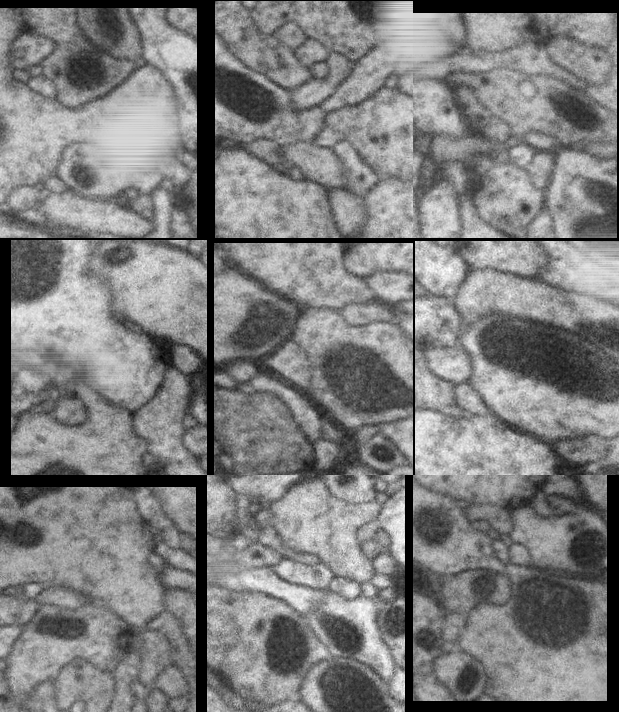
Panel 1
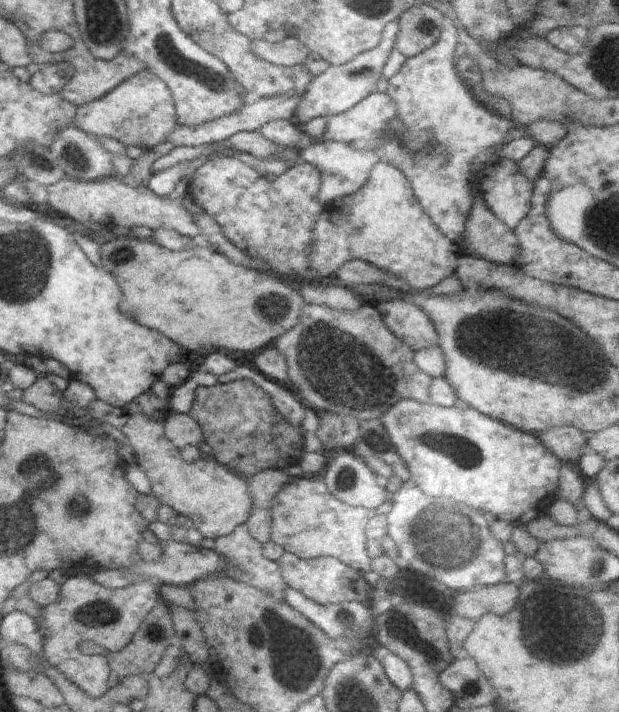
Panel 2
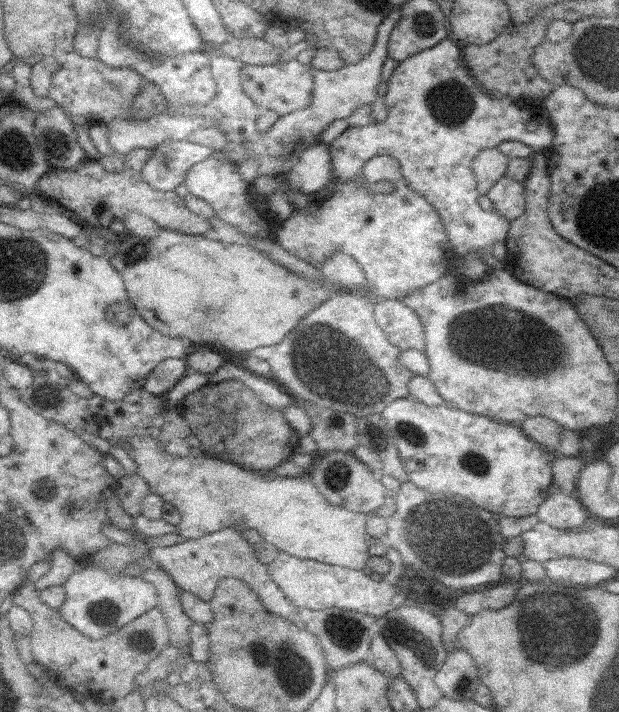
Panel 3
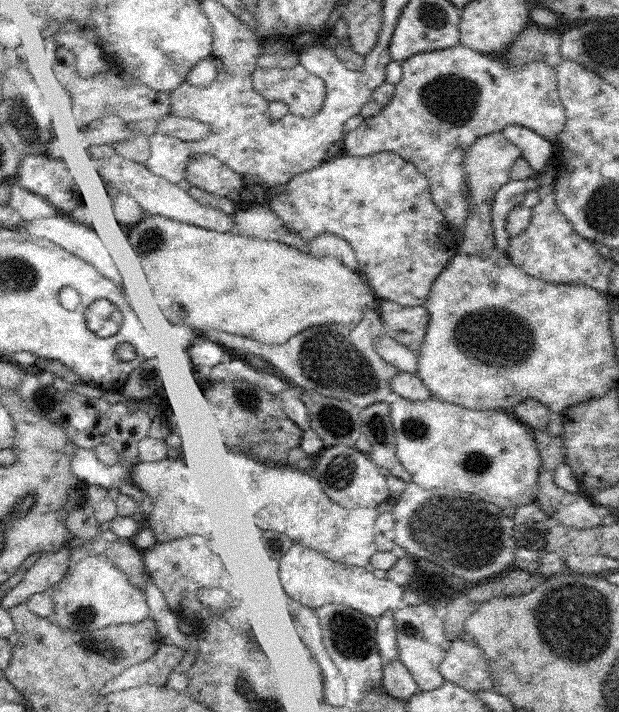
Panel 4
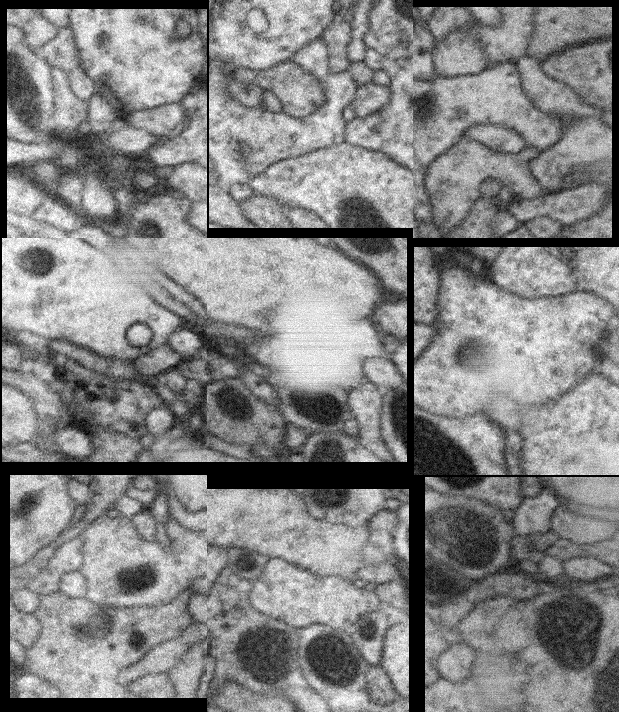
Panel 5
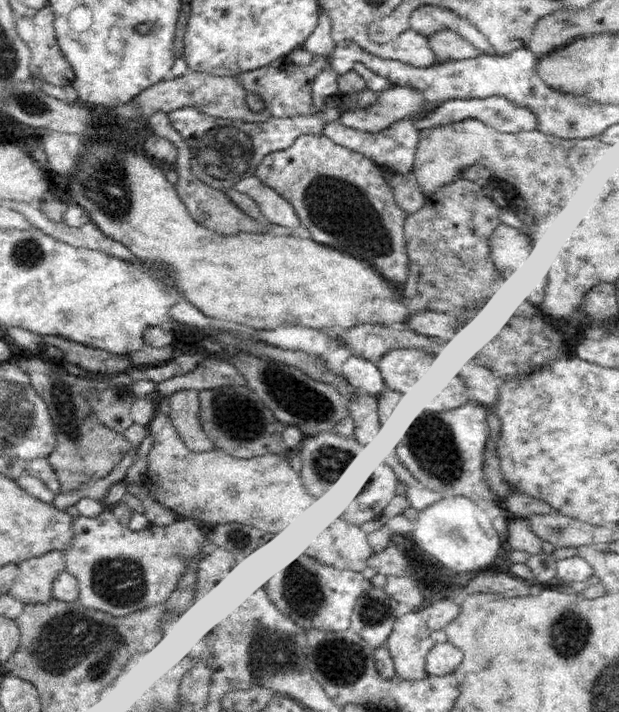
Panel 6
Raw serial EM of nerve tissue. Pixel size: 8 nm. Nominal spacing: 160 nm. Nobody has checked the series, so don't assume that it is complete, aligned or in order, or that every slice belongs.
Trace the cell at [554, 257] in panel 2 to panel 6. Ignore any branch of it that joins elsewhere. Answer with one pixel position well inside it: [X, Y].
[510, 247]

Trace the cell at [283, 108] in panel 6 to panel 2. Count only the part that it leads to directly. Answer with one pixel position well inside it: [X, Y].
[198, 15]

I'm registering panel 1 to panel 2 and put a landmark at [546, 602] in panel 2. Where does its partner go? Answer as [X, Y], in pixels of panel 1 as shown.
[534, 590]

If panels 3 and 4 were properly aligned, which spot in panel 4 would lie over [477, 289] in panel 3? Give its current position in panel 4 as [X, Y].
[487, 285]

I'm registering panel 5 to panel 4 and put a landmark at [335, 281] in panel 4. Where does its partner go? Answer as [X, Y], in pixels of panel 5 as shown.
[322, 270]

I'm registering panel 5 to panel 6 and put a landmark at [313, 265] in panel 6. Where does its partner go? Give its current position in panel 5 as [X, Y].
[319, 265]

